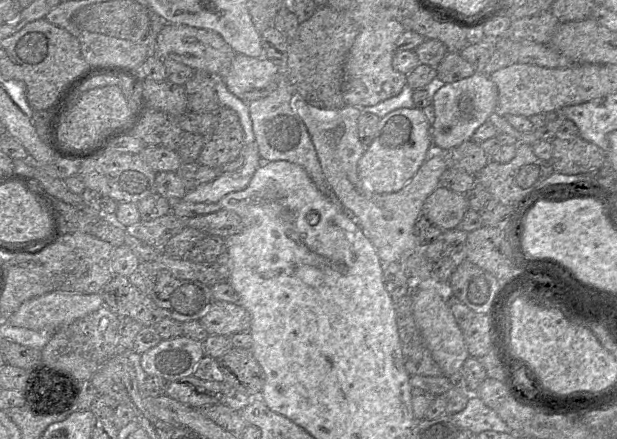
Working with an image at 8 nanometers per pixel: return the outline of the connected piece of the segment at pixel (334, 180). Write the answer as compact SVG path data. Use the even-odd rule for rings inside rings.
M295 97L293 107L308 130L331 195L344 211L358 223L374 245L382 263L384 265L400 264L412 281L412 290L414 282L422 279L432 279L430 262L425 258L423 249L416 241L416 222L423 214L423 205L426 199L440 185L441 175L450 166L449 153L434 151L421 165L413 178L398 192L375 193L365 189L358 174L358 162L366 150L358 135L358 120L362 114L362 109L350 105L334 110L320 109L305 103L299 97Z

